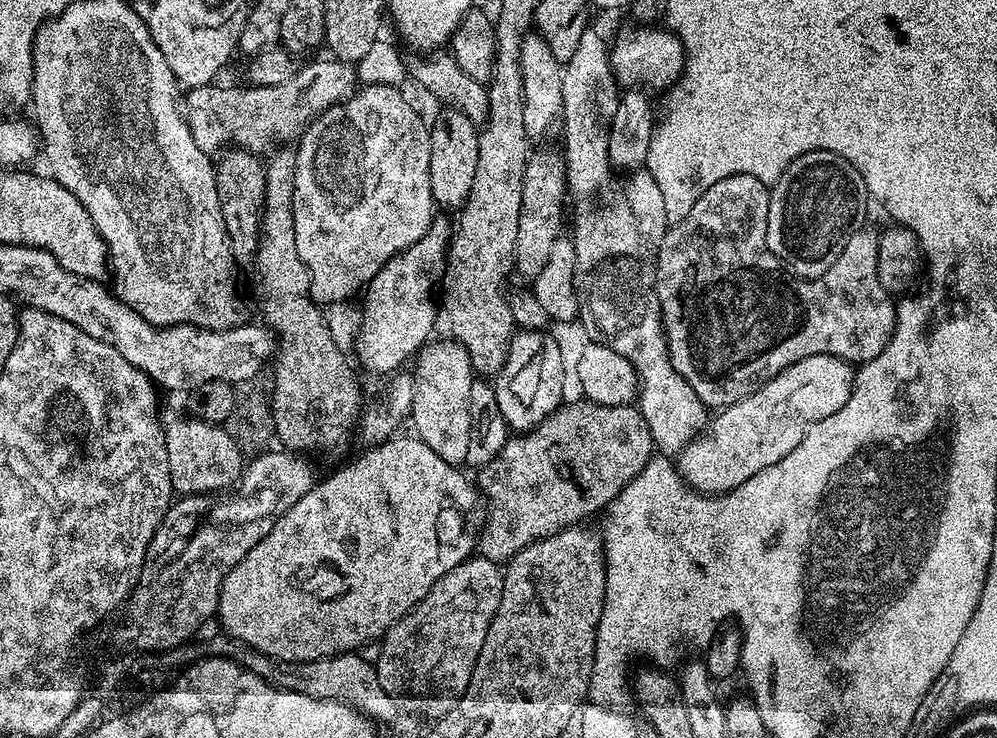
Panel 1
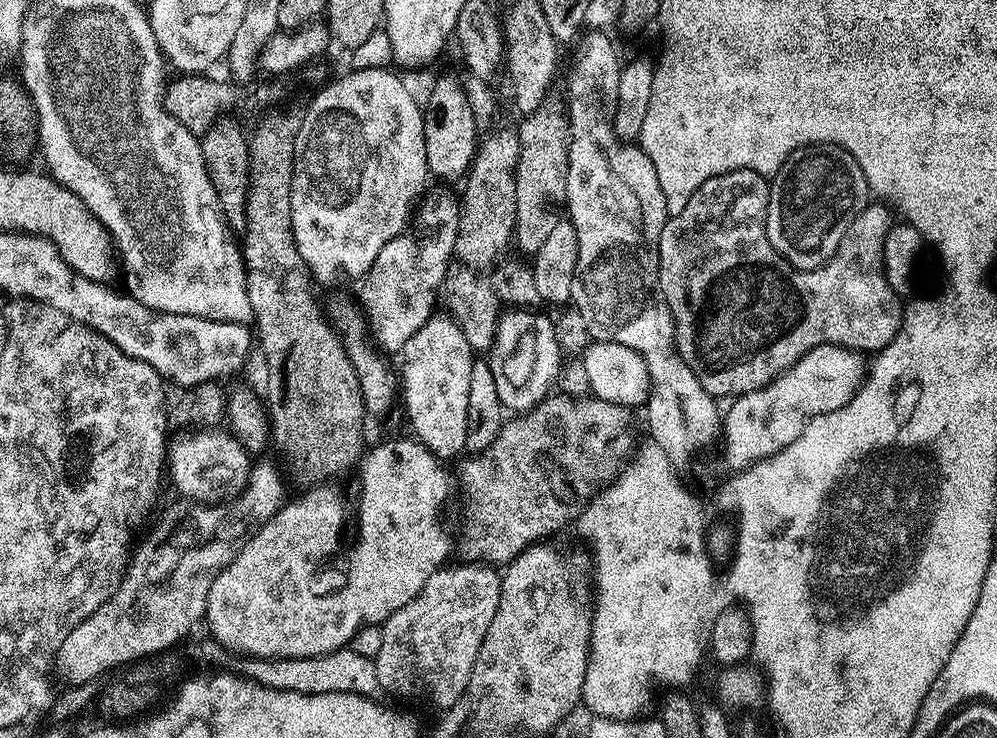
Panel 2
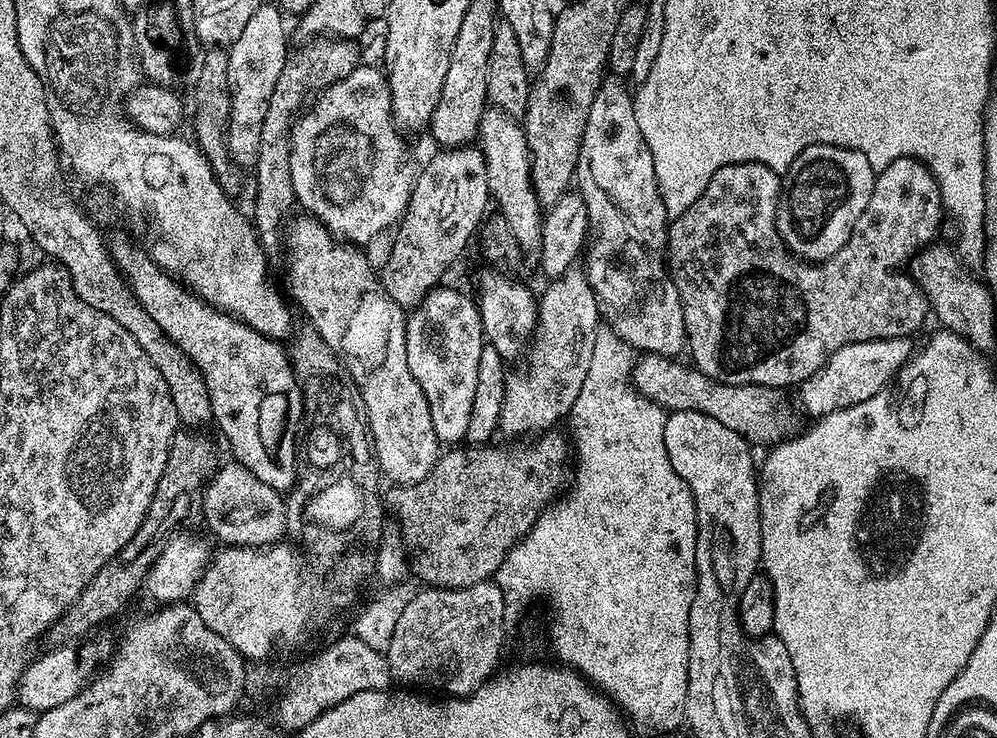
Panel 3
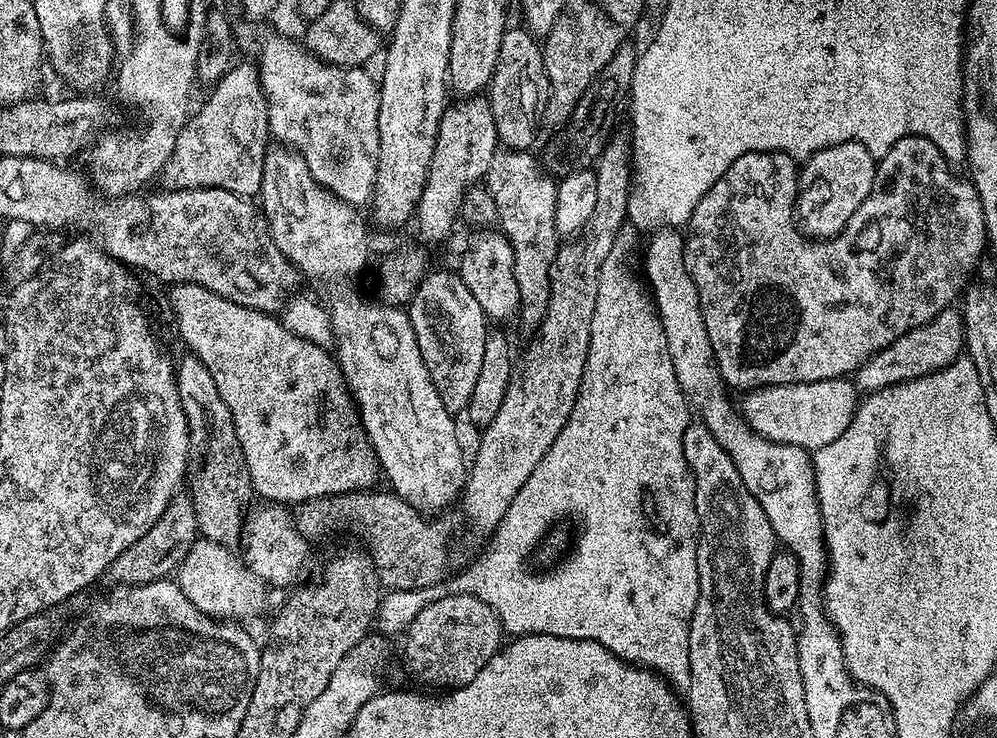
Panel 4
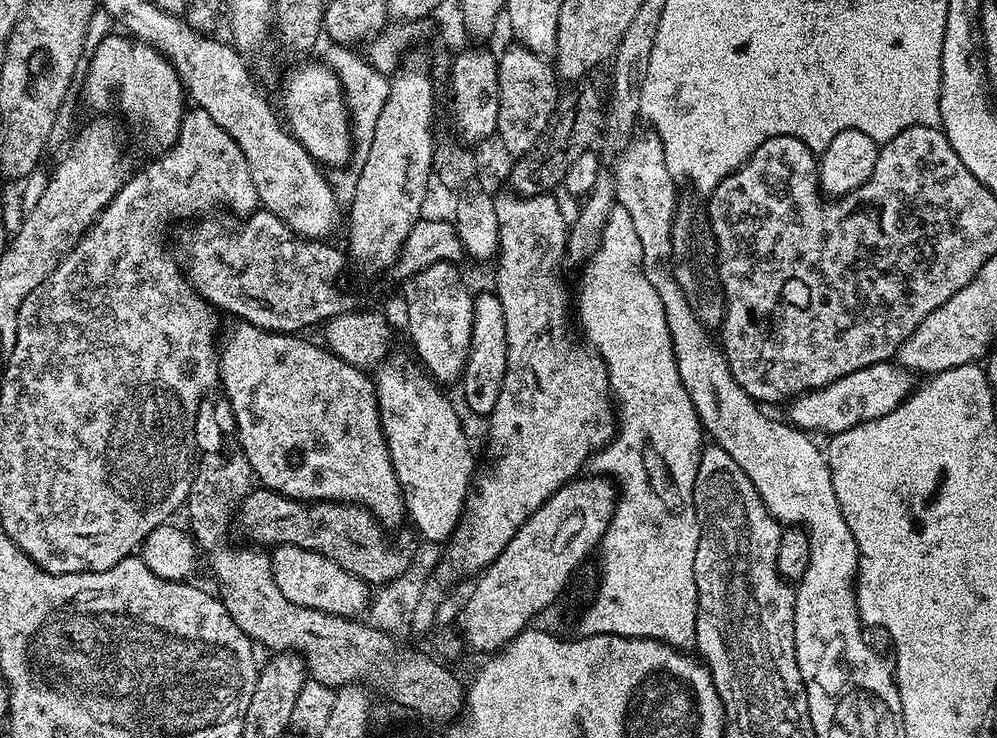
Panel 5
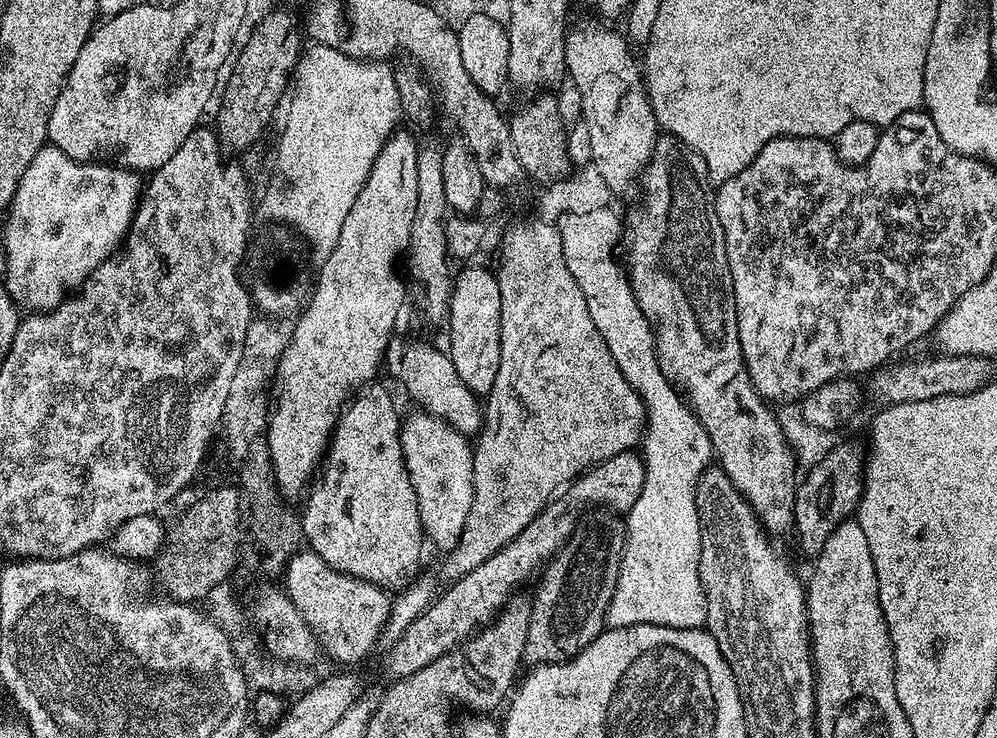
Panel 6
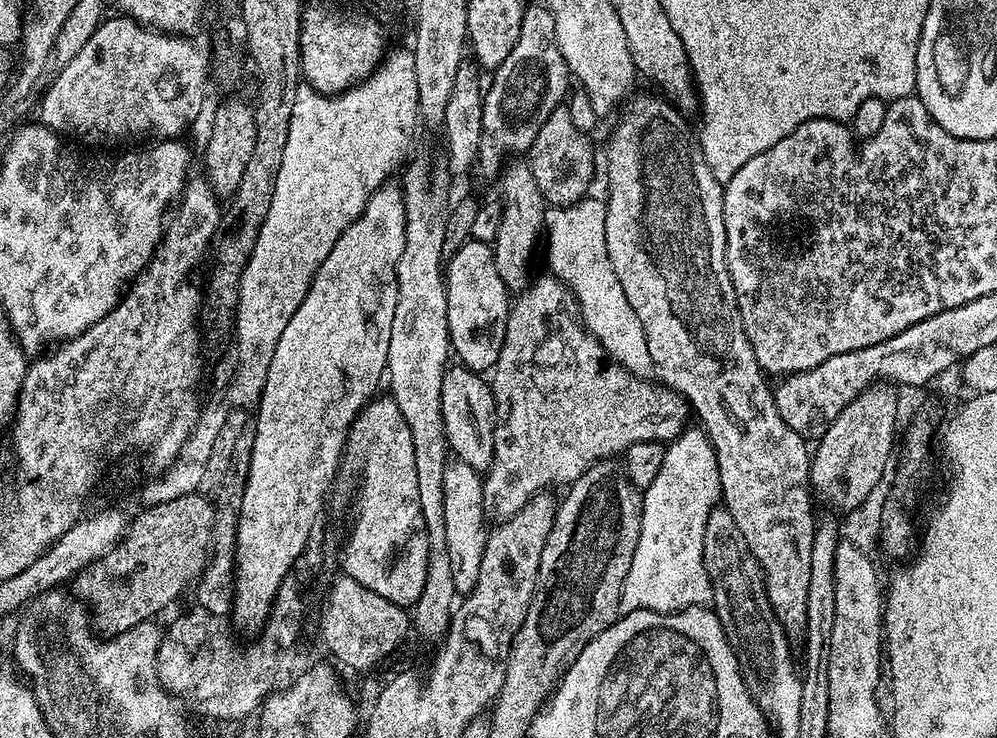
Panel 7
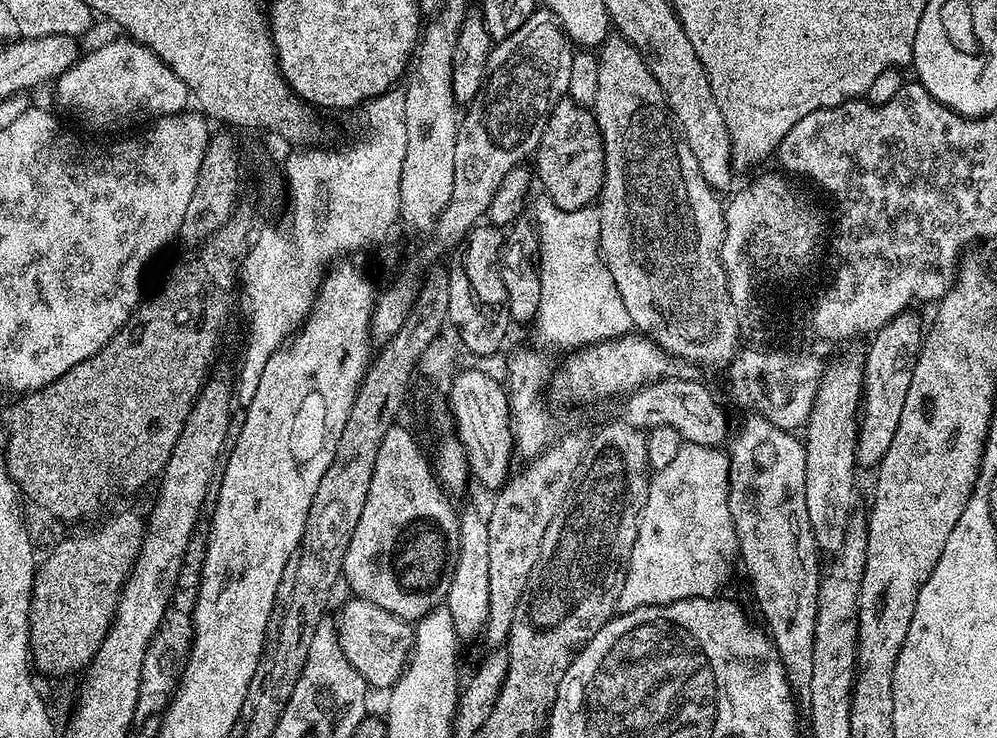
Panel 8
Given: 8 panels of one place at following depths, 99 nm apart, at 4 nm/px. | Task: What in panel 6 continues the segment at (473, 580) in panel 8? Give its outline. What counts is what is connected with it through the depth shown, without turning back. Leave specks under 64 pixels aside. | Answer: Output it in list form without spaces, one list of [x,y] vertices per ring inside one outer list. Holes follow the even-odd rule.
[[[415,411],[409,416],[407,413],[400,425],[404,461],[418,498],[425,537],[443,550],[451,550],[462,538],[466,518],[470,518],[470,506],[474,502],[473,445],[469,437],[436,413]]]

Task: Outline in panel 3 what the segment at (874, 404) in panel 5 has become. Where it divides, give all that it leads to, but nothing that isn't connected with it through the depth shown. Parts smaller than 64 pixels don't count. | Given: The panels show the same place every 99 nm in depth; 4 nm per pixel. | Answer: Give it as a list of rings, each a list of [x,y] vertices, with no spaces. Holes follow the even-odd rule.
[[[655,354],[641,355],[630,373],[636,391],[665,410],[694,410],[706,414],[714,418],[714,422],[730,426],[730,430],[753,445],[775,446],[797,431],[795,414],[780,401],[781,389],[757,384],[724,384],[720,380],[711,380],[705,372],[698,372],[695,367],[687,363],[679,364],[678,361],[676,358]]]

